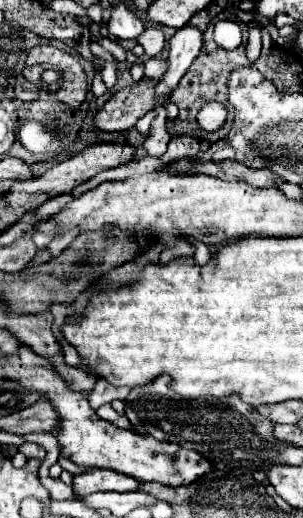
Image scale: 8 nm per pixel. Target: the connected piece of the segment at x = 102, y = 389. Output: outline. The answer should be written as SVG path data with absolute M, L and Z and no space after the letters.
M98 380L94 390L88 392L88 402L96 410L106 402L124 400L128 396L128 392L130 392L130 388L126 388L126 386L112 386L112 384L106 384L106 380Z

